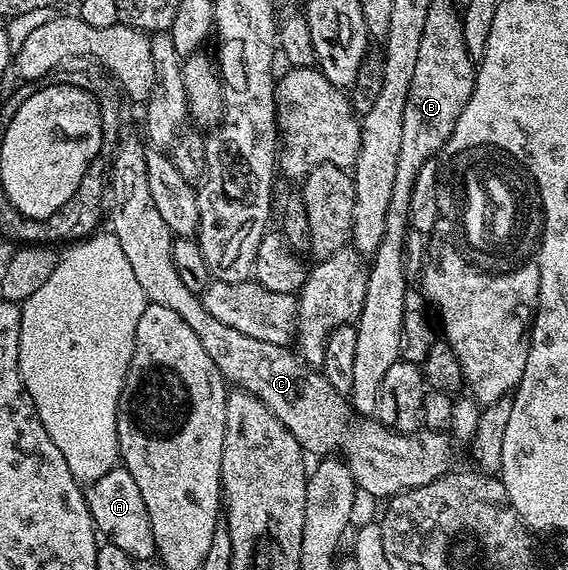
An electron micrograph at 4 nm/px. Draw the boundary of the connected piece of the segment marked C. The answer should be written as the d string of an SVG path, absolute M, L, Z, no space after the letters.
M122 137L117 144L117 153L111 159L111 192L113 188L113 226L111 232L119 240L119 248L123 248L123 256L127 256L127 264L131 264L131 272L135 272L135 280L139 280L139 288L143 288L146 299L152 305L171 308L199 336L199 344L203 344L207 356L215 360L219 372L226 383L236 389L256 396L264 406L274 414L295 436L301 449L310 455L340 455L346 468L351 472L358 491L370 494L373 498L388 500L404 490L414 490L423 484L431 484L436 478L450 473L449 457L453 450L449 447L449 434L440 430L417 429L413 433L401 433L389 429L376 417L358 414L351 409L351 403L344 393L341 394L314 367L306 364L289 346L267 344L267 340L255 340L255 336L247 336L239 332L239 328L231 328L220 320L215 320L207 312L202 299L191 292L191 288L183 288L183 280L179 280L179 272L175 272L173 263L173 239L175 235L167 228L163 216L159 216L159 208L155 208L155 200L151 200L151 188L147 184L146 143L140 137Z

